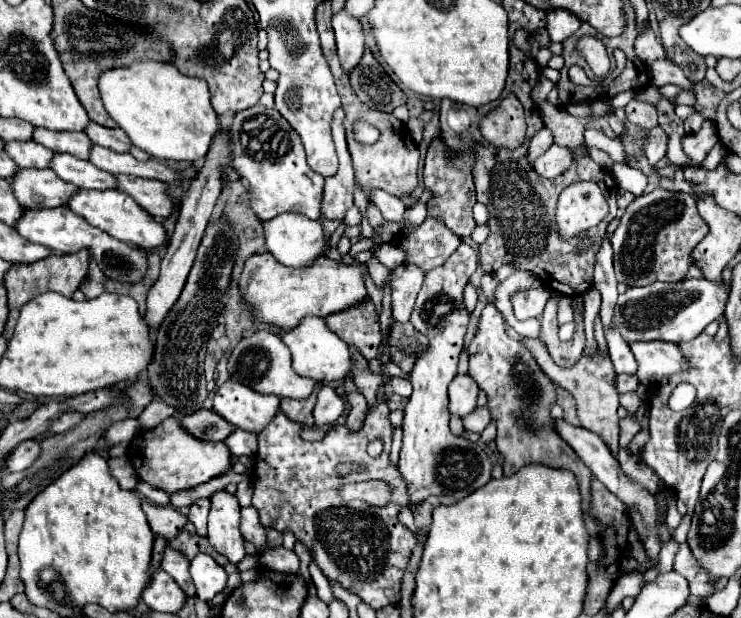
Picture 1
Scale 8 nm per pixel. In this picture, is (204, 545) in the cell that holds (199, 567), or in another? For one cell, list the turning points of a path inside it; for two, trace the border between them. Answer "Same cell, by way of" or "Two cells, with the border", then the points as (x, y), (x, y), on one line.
Two cells, with the border (189, 561), (192, 561), (194, 556), (198, 554), (206, 553), (224, 567)

